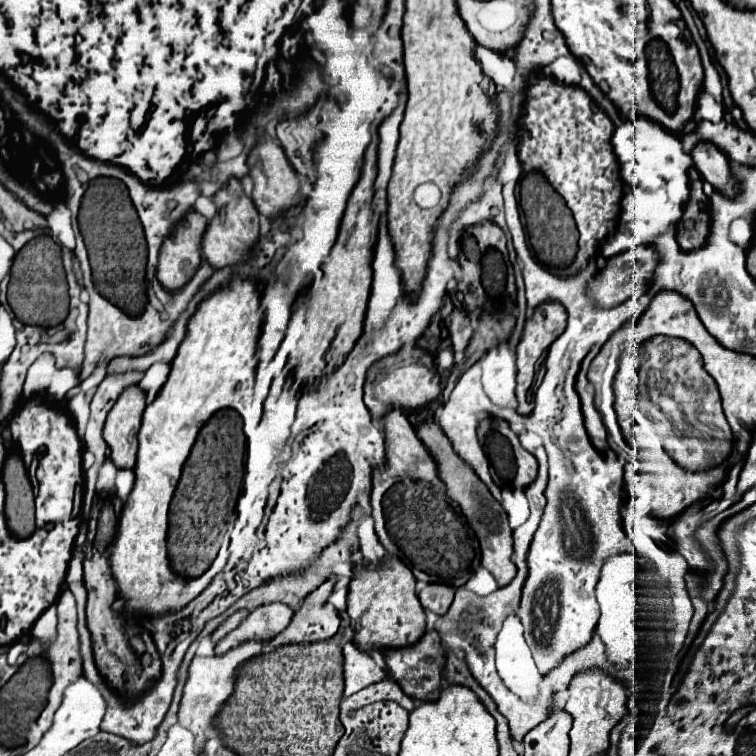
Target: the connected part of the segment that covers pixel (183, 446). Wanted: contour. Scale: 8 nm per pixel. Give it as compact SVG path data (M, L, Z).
M233 274L231 280L211 292L201 304L197 306L195 314L187 322L187 334L177 350L177 356L171 362L171 372L155 400L145 408L141 430L139 430L139 454L135 464L135 486L133 492L123 508L123 514L119 518L119 532L111 544L111 570L113 578L119 586L121 596L127 600L127 610L135 614L165 614L171 610L183 608L187 602L191 602L211 580L217 572L223 570L227 562L227 550L229 542L225 538L225 544L221 546L215 566L209 566L201 576L187 578L181 574L175 574L171 570L171 562L167 562L167 528L169 528L169 504L173 498L173 492L177 488L177 482L181 478L181 470L185 460L189 458L189 452L195 444L195 438L203 424L219 410L233 408L237 410L243 420L259 420L261 422L261 410L255 404L253 392L255 392L255 374L257 374L257 350L259 350L259 336L261 336L261 316L263 316L263 292L253 278L241 278L239 274Z

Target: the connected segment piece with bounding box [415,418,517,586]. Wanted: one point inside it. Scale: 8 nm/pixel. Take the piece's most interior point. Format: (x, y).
(485, 515)

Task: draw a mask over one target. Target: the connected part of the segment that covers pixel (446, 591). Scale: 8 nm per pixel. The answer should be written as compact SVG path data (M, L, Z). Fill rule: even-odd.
M425 584L425 588L419 592L419 600L425 608L433 610L435 614L445 614L447 608L453 602L455 588L447 584Z

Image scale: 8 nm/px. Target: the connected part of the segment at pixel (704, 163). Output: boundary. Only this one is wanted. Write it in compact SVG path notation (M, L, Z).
M699 142L691 150L691 158L695 168L701 172L701 176L715 186L715 190L721 190L725 194L735 194L735 182L729 172L727 158L719 152L719 148L711 142Z

